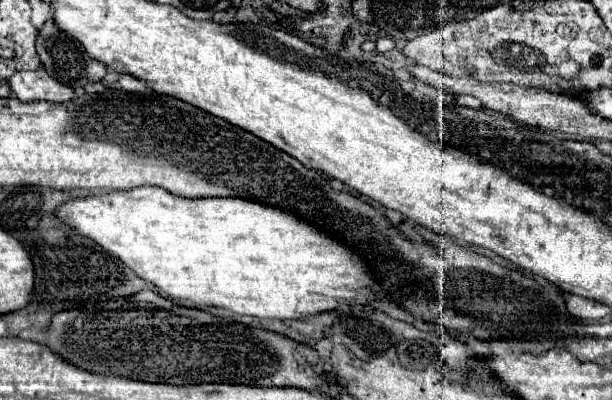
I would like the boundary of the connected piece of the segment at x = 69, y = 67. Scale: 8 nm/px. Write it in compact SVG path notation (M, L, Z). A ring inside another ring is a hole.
M49 18L39 36L37 36L37 52L39 52L39 58L41 58L41 64L45 66L47 74L57 78L61 84L67 84L71 88L81 88L85 86L87 82L99 82L103 76L105 76L105 64L97 62L95 58L91 58L85 48L71 36L67 36L63 30L59 30L53 22L53 18Z

